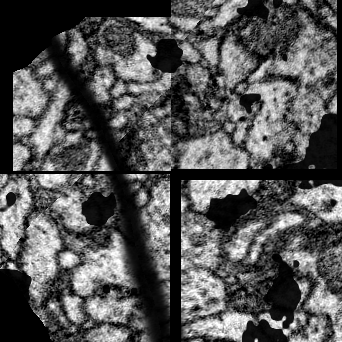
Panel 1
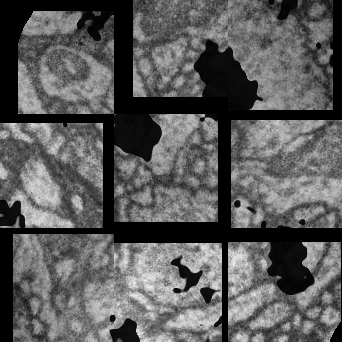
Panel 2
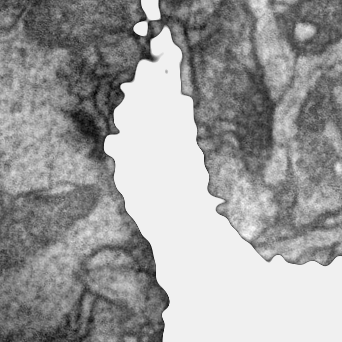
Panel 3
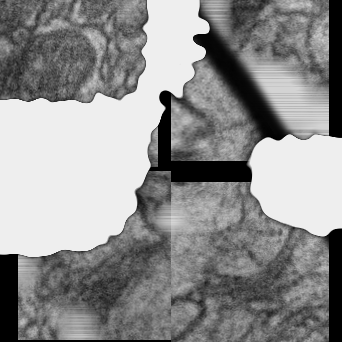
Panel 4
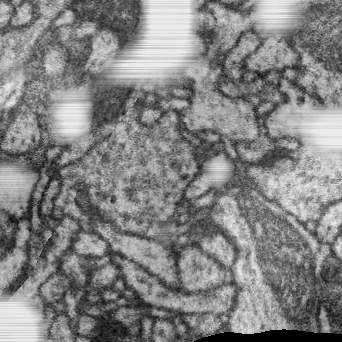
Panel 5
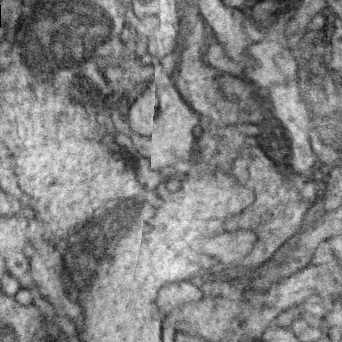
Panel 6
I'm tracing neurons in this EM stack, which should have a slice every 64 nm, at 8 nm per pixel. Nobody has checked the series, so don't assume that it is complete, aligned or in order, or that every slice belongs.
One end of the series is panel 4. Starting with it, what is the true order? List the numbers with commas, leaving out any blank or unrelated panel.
4, 6, 3, 2, 5, 1

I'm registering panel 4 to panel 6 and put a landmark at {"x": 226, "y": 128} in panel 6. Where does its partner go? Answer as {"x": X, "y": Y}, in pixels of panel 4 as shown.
{"x": 230, "y": 129}

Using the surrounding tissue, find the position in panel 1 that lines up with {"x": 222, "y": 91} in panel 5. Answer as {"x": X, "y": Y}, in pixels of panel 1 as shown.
{"x": 200, "y": 133}

